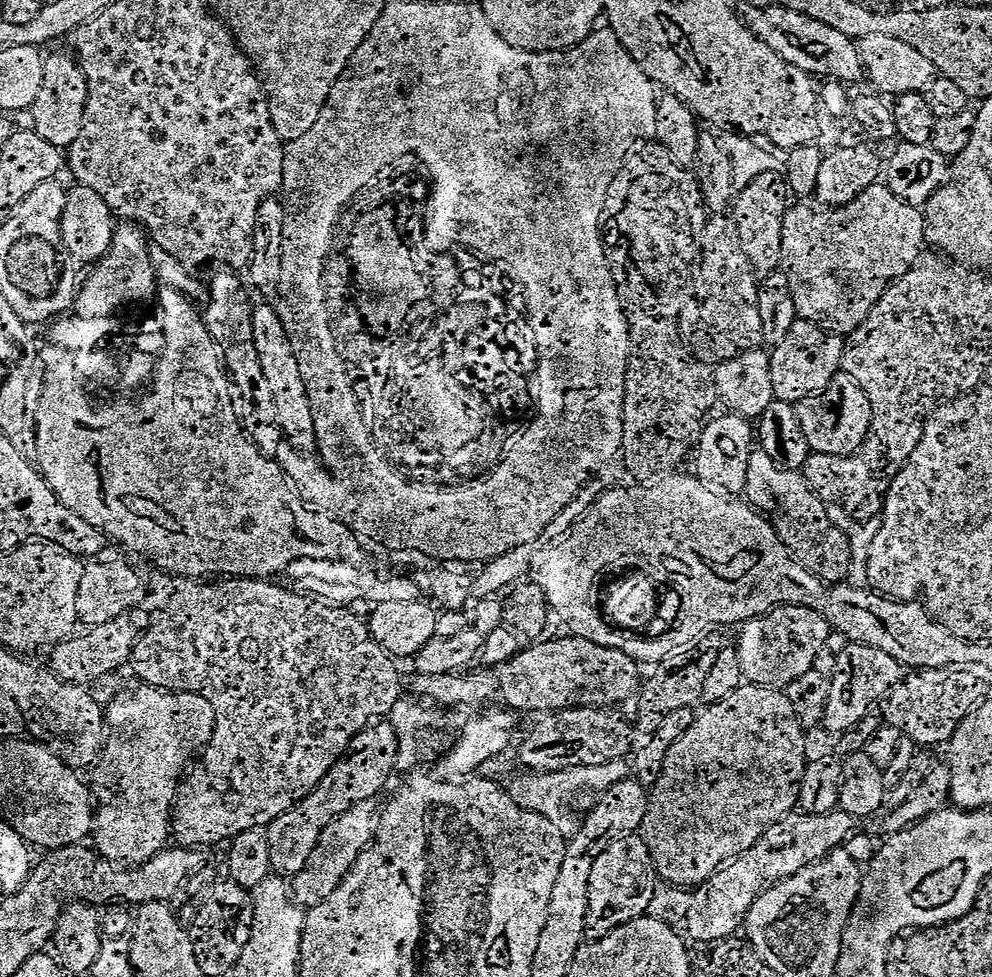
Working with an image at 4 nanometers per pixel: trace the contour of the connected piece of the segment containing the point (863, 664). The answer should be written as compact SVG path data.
M860 646L845 647L844 653L839 653L839 668L834 678L834 690L830 690L830 702L828 703L829 729L833 728L837 734L843 734L853 728L883 696L890 694L898 686L902 686L906 675L904 661L888 652L877 648Z

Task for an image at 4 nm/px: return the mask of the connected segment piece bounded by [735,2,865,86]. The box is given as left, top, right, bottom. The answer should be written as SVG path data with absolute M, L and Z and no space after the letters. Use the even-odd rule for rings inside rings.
M747 2L735 5L735 10L746 27L770 50L774 50L790 66L798 66L798 70L808 73L813 78L828 76L829 81L839 82L845 86L853 86L865 79L864 63L860 57L860 45L846 34L826 26L826 22L818 22L814 18L806 18L806 14L798 14L789 8L773 6L771 8L755 8Z

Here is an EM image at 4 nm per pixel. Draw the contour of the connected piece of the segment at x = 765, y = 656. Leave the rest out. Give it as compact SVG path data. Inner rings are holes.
M800 604L778 606L757 620L747 621L743 628L744 636L739 637L740 653L745 677L753 684L787 689L788 684L794 682L794 678L802 678L802 674L814 666L814 658L829 647L830 629L826 618Z

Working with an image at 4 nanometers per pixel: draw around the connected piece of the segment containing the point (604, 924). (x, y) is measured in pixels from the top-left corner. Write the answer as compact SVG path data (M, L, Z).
M633 834L610 842L602 858L594 862L594 871L590 874L590 910L586 910L585 941L600 940L618 930L618 926L626 926L626 922L645 915L651 909L648 907L656 896L656 888L656 872L652 869L643 836Z

